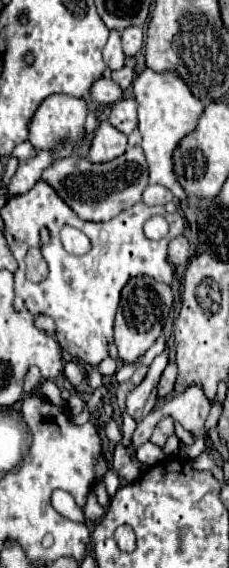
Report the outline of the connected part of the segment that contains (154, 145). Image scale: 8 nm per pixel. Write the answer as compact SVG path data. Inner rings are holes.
M149 68L143 70L137 80L133 82L133 96L139 106L139 130L143 136L143 150L149 164L149 180L151 184L161 184L173 192L173 196L181 202L187 200L185 190L175 178L173 172L173 152L179 146L179 142L191 134L197 128L199 116L205 110L205 106L191 96L191 90L179 76L163 76L157 72L151 72Z

